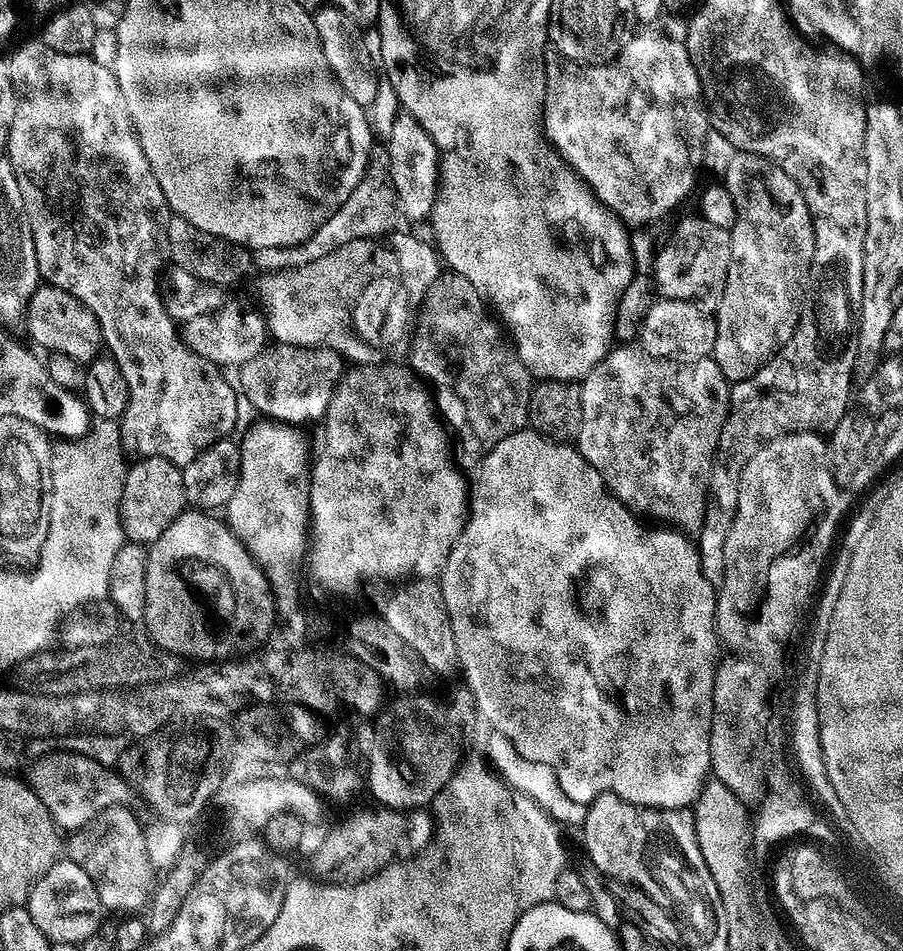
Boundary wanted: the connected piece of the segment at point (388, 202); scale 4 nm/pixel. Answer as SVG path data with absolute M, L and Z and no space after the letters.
M382 142L373 143L367 158L366 170L359 180L358 186L351 191L342 204L304 243L292 247L260 247L253 249L253 267L261 273L271 274L283 272L286 269L296 269L298 266L309 265L333 253L339 246L358 240L377 239L391 233L396 220L396 191L393 179L390 178L390 156L387 145Z

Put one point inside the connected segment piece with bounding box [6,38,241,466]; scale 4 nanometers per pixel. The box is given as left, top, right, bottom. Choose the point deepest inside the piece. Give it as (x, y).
(99, 220)

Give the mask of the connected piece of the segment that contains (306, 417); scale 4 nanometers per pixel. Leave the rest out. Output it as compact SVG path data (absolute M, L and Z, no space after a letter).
M276 344L265 347L250 362L239 365L238 372L238 388L243 399L248 399L264 415L261 417L281 424L305 426L311 420L323 421L336 385L346 372L346 361L329 348Z

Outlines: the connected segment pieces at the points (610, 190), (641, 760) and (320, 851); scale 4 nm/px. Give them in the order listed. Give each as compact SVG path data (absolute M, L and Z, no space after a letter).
M644 30L633 35L632 41L621 50L619 56L611 64L585 66L573 64L572 61L561 58L552 50L545 51L544 54L546 86L542 105L542 135L555 148L561 160L591 189L593 196L604 205L608 212L632 230L647 229L649 227L647 224L651 220L660 220L663 216L670 215L691 194L692 187L694 187L694 192L697 187L696 179L700 174L702 175L703 148L707 144L710 131L708 109L704 107L704 97L700 94L700 79L694 70L694 62L690 62L687 48L679 40L672 40L663 34L655 36L652 32L655 31Z
M533 430L515 432L498 446L494 446L475 465L476 473L470 476L470 487L468 488L468 501L466 503L466 519L463 521L460 533L450 550L444 569L438 577L438 583L442 590L442 598L446 606L446 614L450 614L450 626L454 630L454 646L456 647L456 662L459 671L464 671L463 683L472 695L472 703L475 711L489 725L491 731L504 734L514 744L515 750L530 763L544 764L546 768L554 770L557 775L557 784L561 788L566 799L572 799L574 803L582 805L593 804L594 801L607 792L618 794L631 804L637 804L640 808L675 808L677 810L688 810L695 805L700 797L700 789L704 787L710 776L712 763L710 762L710 730L712 729L712 707L714 706L714 678L716 677L716 666L718 657L722 652L722 645L716 635L716 593L717 589L710 582L706 582L706 574L702 574L700 556L696 553L696 545L685 533L673 530L668 526L652 526L647 528L645 521L635 512L631 512L622 501L606 486L602 474L586 462L586 458L580 453L579 448L568 442L552 440L548 436Z
M383 806L377 812L364 812L357 820L344 824L329 834L312 856L315 879L326 884L351 886L377 876L397 861L413 859L431 845L434 839L434 820L424 810L401 810Z

